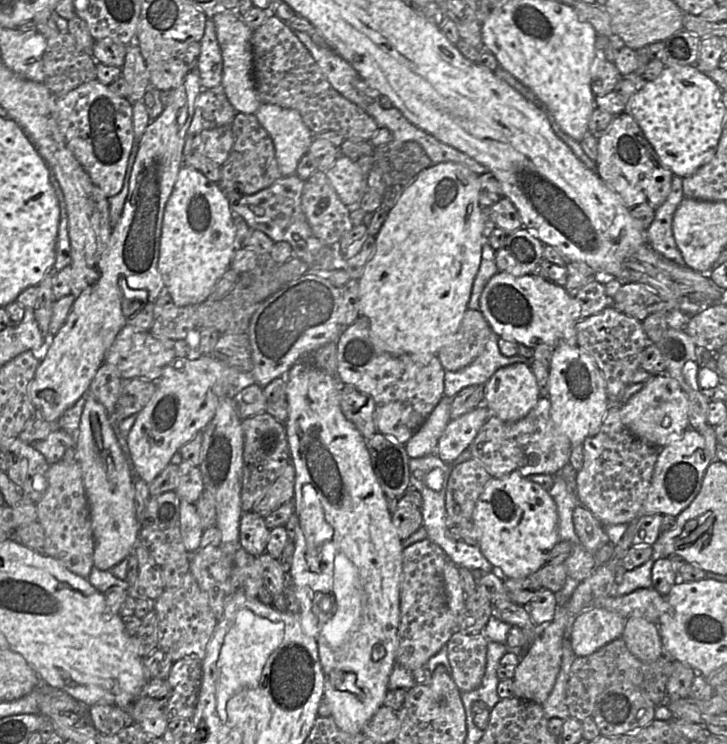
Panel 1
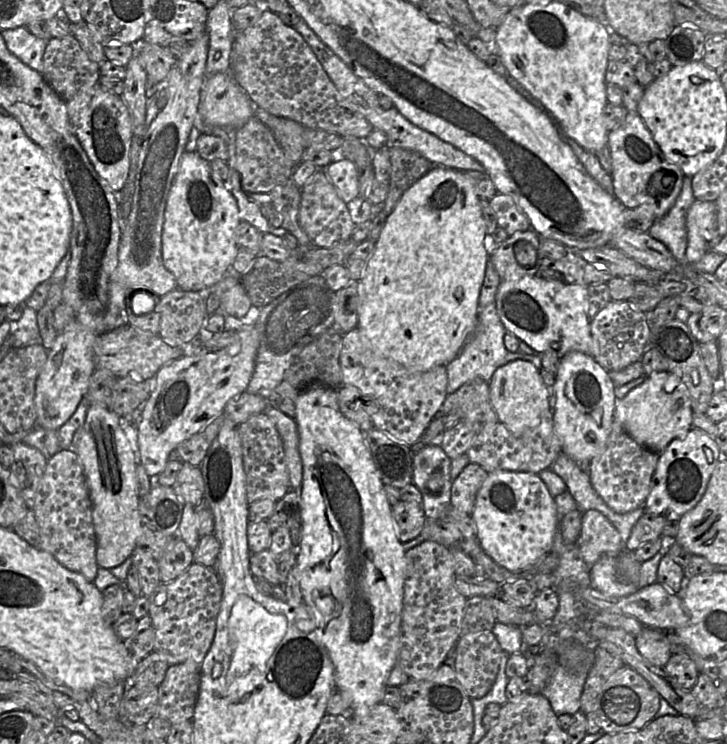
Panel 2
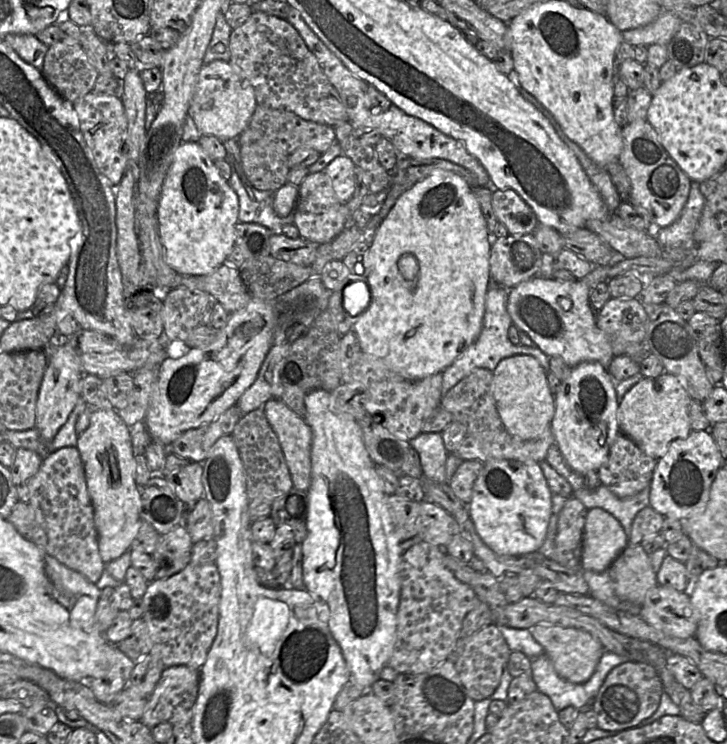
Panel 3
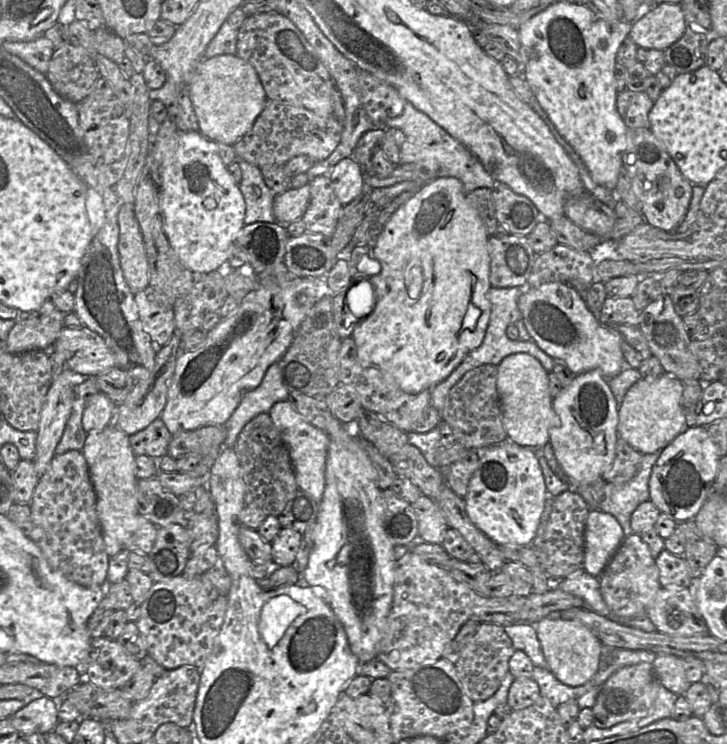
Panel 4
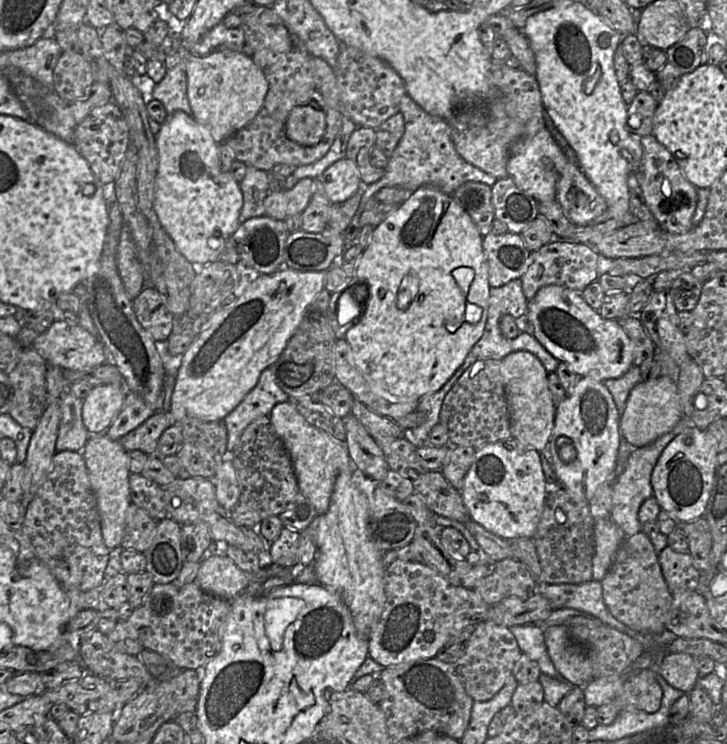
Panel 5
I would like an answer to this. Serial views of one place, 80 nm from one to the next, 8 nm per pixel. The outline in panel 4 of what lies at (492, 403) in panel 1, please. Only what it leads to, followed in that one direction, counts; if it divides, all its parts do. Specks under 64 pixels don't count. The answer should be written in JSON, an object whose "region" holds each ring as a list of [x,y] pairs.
{"region":[[[515,353],[505,357],[498,365],[497,391],[508,438],[524,447],[543,449],[550,440],[554,410],[548,372],[540,361],[527,353]]]}

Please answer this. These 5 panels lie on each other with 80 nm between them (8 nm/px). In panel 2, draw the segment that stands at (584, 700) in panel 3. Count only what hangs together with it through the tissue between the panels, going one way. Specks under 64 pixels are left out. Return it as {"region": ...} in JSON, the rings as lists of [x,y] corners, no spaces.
{"region":[[[557,662],[554,672],[543,689],[543,694],[557,716],[580,711],[581,695],[590,667],[582,666],[581,670],[569,671]]]}

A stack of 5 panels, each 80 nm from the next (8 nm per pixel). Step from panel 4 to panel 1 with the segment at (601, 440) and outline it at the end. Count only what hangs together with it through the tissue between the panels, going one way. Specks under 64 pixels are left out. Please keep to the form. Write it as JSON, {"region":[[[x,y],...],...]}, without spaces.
{"region":[[[561,344],[554,348],[549,367],[549,400],[551,403],[551,418],[555,426],[570,439],[572,446],[584,444],[588,437],[599,432],[610,407],[606,383],[595,360],[578,345]]]}

